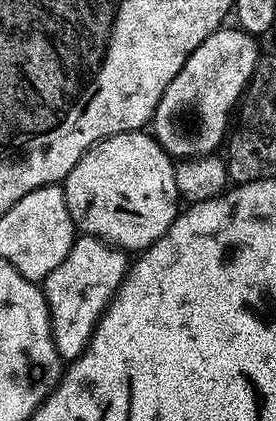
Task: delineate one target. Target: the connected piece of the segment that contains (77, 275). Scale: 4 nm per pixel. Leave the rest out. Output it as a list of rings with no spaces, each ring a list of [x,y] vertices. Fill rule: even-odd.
[[[77,235],[70,254],[50,270],[42,282],[42,291],[52,315],[52,337],[61,361],[80,357],[92,338],[101,316],[112,303],[130,269],[129,253],[100,239],[99,236]]]

